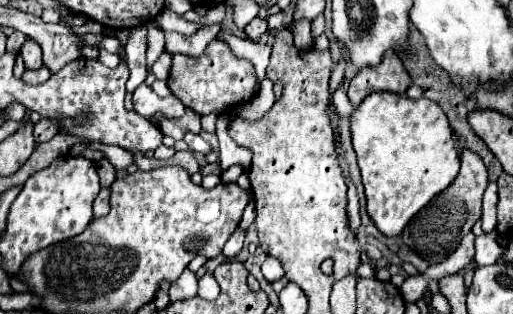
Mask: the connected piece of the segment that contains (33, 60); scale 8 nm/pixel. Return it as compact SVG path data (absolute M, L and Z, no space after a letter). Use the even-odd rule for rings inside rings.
M28 39L28 41L22 45L20 55L22 55L22 59L24 59L26 69L36 71L36 69L40 69L40 67L44 65L44 63L42 63L42 49L40 49L40 45L38 45L36 41L32 41L32 39Z

